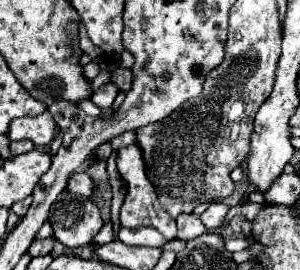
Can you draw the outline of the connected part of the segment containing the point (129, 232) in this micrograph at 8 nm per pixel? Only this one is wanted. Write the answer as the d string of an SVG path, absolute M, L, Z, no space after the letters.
M140 227L140 229L120 229L118 239L126 245L144 245L144 247L162 247L168 243L164 235L160 235L158 229L152 227Z

